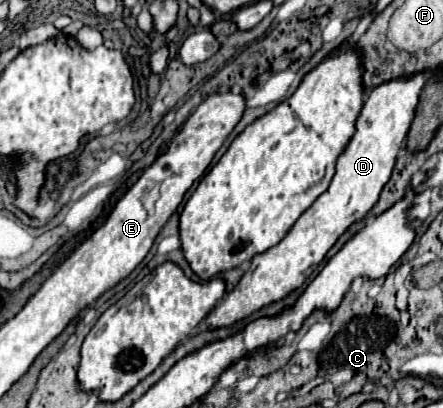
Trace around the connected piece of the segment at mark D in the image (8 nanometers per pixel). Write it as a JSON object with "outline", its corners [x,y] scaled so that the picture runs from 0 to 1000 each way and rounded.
{"outline":[[[946,179],[919,194],[887,194],[847,213],[828,233],[824,257],[801,297],[801,326],[761,390],[761,424],[743,463],[720,478],[720,488],[670,537],[670,547],[639,581],[639,591],[567,640],[567,659],[549,669],[530,708],[512,718],[503,738],[458,782],[454,806],[521,801],[526,792],[558,782],[576,762],[625,743],[666,708],[675,708],[734,635],[738,615],[761,596],[761,586],[801,542],[815,542],[837,517],[837,507],[856,488],[860,463],[883,439],[896,375],[914,355],[937,257],[959,213],[959,189],[959,179]]]}

